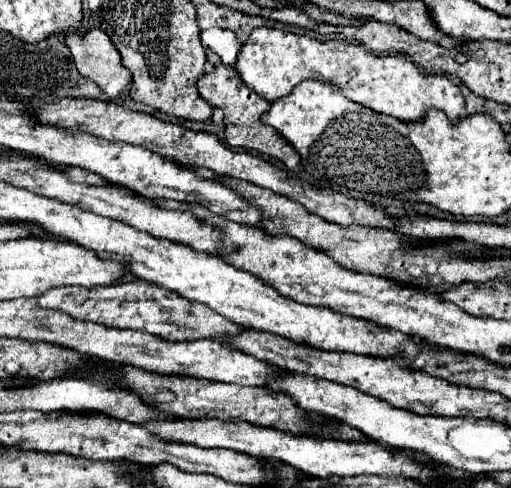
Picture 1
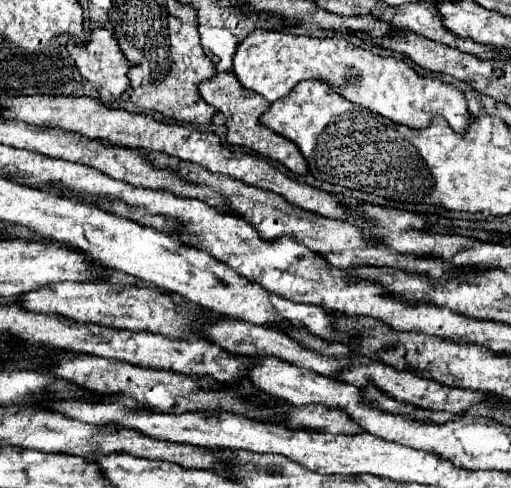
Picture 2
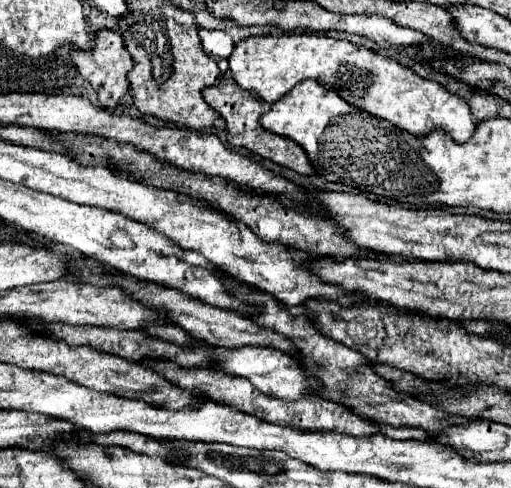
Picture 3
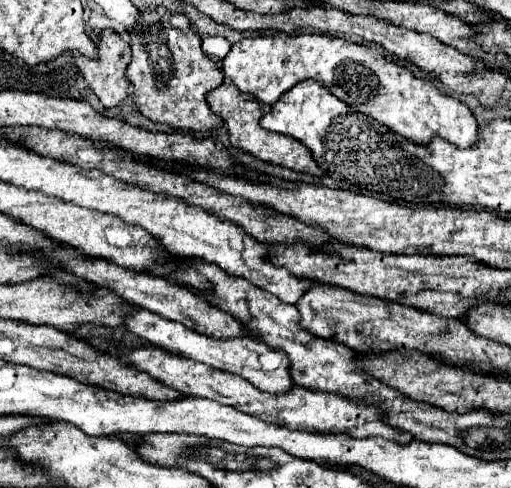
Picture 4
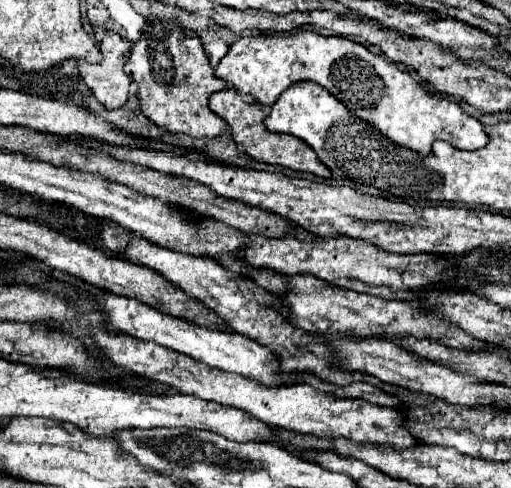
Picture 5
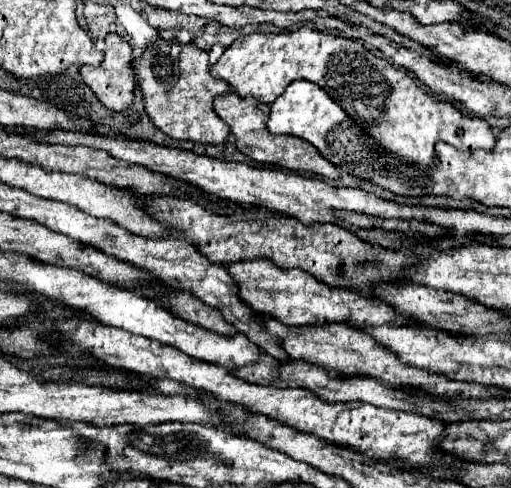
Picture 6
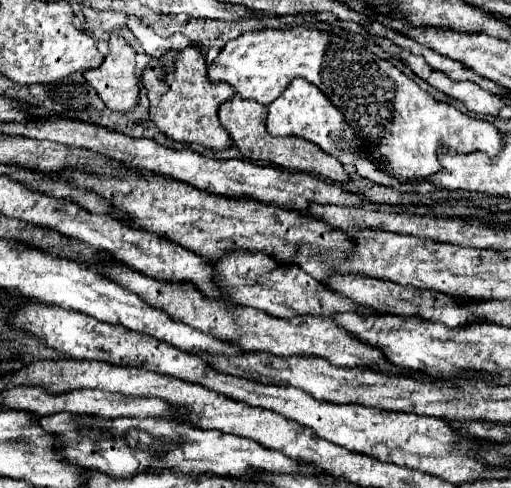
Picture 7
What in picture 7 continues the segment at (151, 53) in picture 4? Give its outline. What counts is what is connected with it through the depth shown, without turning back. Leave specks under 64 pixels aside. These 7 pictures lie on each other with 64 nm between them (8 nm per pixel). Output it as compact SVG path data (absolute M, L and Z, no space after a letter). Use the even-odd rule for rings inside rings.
M186 46L180 52L166 52L160 58L150 58L144 68L142 84L148 90L150 120L176 142L200 144L212 150L224 150L230 146L230 134L218 120L218 108L222 102L234 96L234 90L226 82L210 82L206 74L206 58L196 46Z

